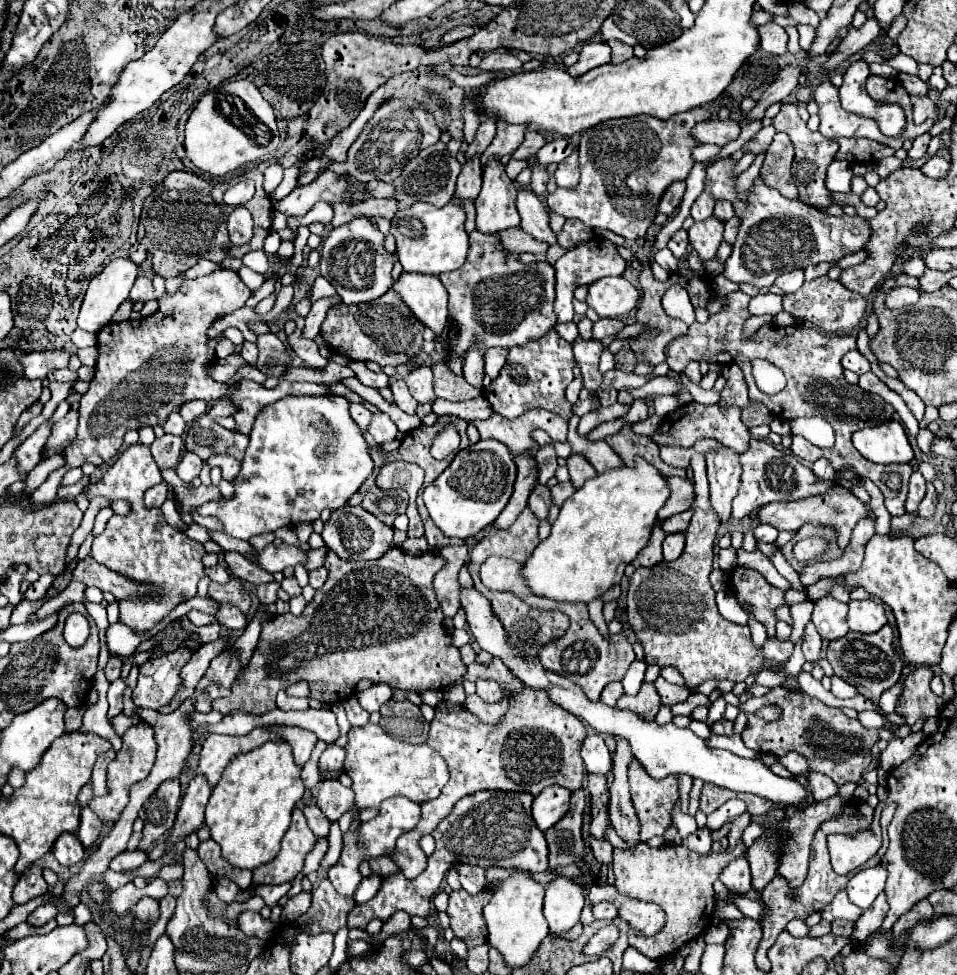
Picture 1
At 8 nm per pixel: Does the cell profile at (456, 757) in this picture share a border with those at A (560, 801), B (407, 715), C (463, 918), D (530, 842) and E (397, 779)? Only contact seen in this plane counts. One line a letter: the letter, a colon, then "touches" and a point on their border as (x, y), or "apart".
A: touches (553, 785)
B: touches (427, 733)
C: apart
D: touches (479, 791)
E: touches (448, 771)

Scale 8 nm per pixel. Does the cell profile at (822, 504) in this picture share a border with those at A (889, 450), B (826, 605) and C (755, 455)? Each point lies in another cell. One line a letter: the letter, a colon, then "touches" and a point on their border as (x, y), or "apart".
A: apart
B: apart
C: touches (818, 494)

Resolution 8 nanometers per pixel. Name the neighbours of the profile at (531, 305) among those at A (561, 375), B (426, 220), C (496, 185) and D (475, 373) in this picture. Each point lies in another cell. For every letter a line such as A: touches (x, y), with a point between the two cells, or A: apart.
A: touches (532, 339)
B: touches (465, 259)
C: touches (484, 232)
D: touches (471, 347)

